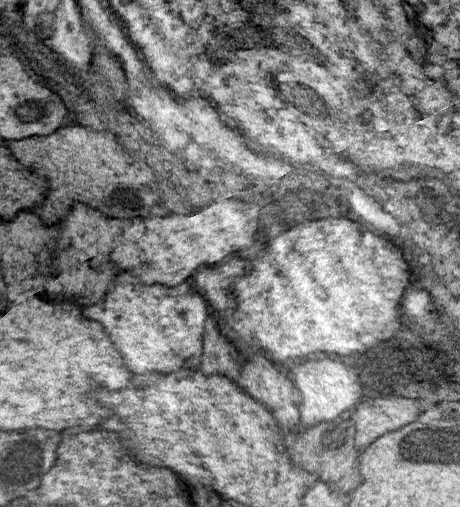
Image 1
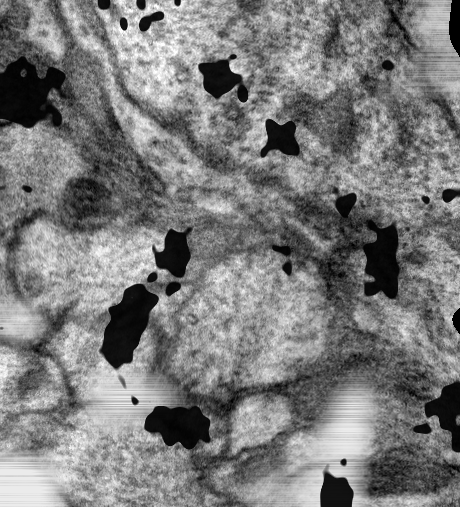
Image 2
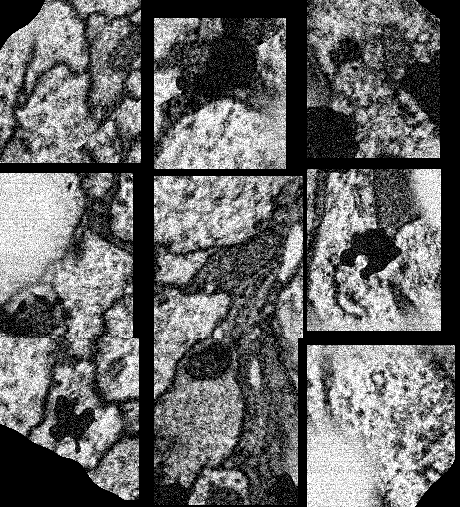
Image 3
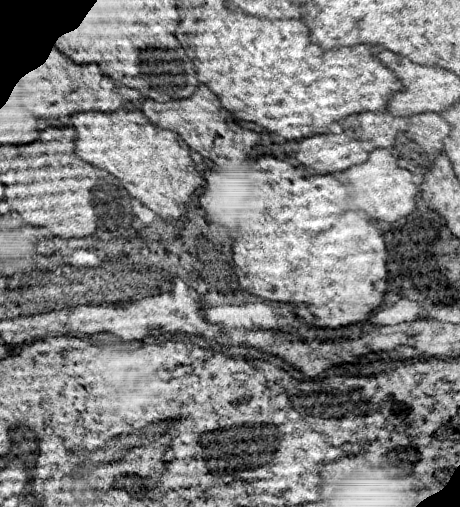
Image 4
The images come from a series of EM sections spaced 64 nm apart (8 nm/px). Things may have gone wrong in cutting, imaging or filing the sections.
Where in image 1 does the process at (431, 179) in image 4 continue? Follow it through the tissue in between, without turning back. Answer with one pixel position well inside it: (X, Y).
(376, 417)

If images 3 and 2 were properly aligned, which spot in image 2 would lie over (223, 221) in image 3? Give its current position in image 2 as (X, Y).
(219, 294)

